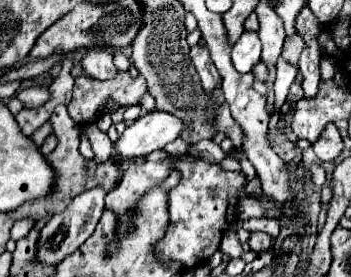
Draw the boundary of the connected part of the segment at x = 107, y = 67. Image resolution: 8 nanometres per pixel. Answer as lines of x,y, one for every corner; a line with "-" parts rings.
85,51
81,57
83,71
93,79
113,79
117,75
117,69
113,65
113,57
109,51

